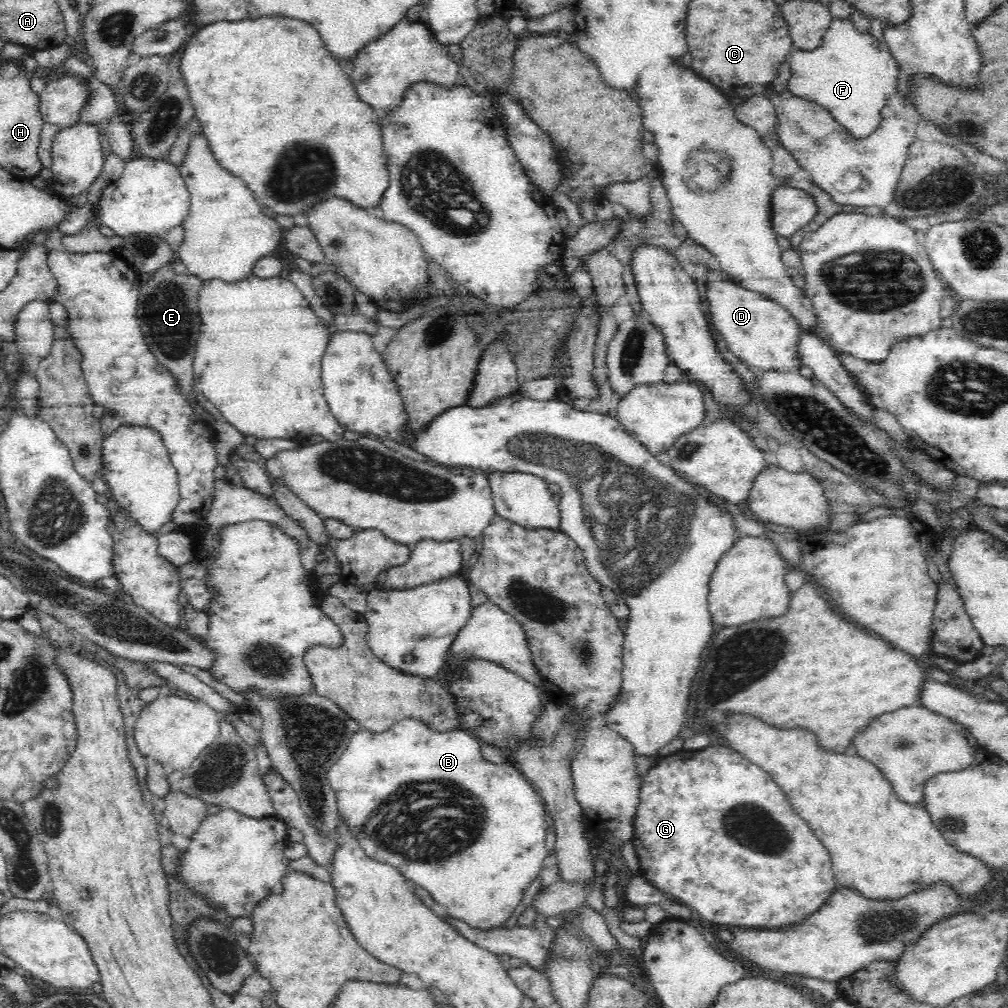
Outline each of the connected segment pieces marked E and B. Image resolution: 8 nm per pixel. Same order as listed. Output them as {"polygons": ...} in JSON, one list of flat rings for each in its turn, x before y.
{"polygons":[[[167,265,152,273,146,284,140,286,137,307,139,326,148,348,157,361,177,378,177,382,192,399,195,399,192,394,194,348,201,326,197,303,202,286,203,281,200,278,176,274]],[[404,718,380,734,364,728,355,732,346,752,330,768,327,778,329,785,336,791,341,818,348,823,351,832,370,858,395,866,408,881,425,888,438,904,445,906,452,918,467,922,470,926,484,929,500,926,502,922,507,921,512,916,516,906,522,902,526,889,539,876,543,860,549,853,546,851,546,844,544,843,546,842,548,815,543,799,538,796,538,789,524,777,524,774,520,773,513,761,496,764,484,759,481,744,476,735,462,727,452,728,448,732,438,732,438,730,432,730,431,726,421,720]]]}

